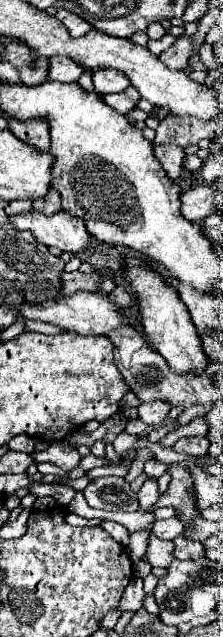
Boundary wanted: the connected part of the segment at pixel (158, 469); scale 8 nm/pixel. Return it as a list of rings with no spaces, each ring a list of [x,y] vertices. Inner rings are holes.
[[[146,462],[144,464],[144,474],[148,478],[154,478],[154,480],[158,480],[166,470],[168,470],[168,466],[162,464],[162,462]]]

